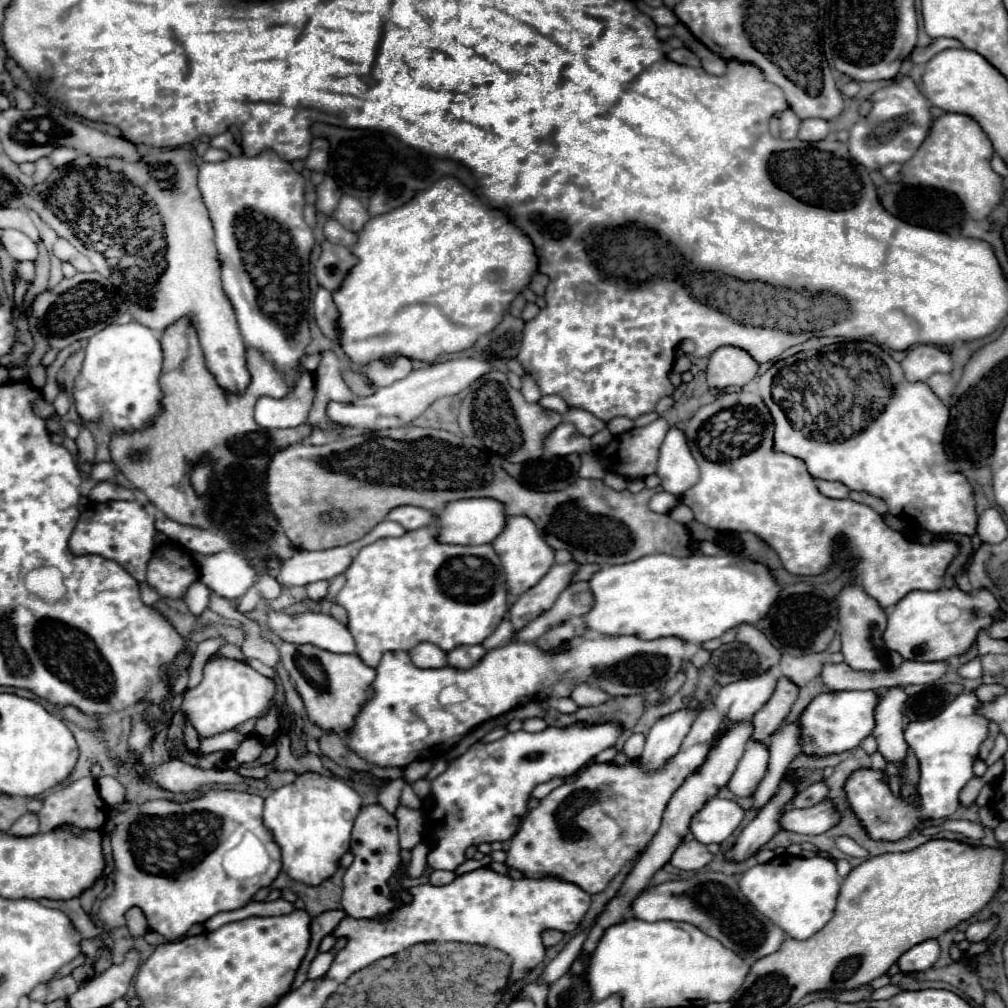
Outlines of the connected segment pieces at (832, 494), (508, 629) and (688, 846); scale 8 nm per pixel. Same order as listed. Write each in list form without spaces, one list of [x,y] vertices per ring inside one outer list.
[[[816,481],[816,487],[822,495],[826,495],[830,499],[846,499],[850,493],[850,489],[838,481]]]
[[[502,619],[502,623],[498,625],[498,629],[482,643],[482,647],[484,647],[484,649],[494,649],[494,647],[502,645],[504,641],[510,641],[510,639],[512,639],[512,633],[514,633],[512,623],[510,623],[508,619]]]
[[[694,839],[694,841],[682,843],[682,845],[674,851],[670,863],[672,863],[676,869],[698,871],[698,869],[702,869],[710,859],[712,859],[712,853],[708,851],[708,847],[702,845],[702,843],[696,843],[696,839]]]

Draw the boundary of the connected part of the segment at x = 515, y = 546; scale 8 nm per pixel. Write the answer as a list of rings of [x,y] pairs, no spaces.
[[[508,517],[502,533],[492,541],[492,547],[496,555],[502,561],[502,567],[506,571],[506,583],[508,591],[514,595],[520,595],[534,587],[554,565],[554,551],[546,545],[546,541],[538,535],[538,529],[532,519],[528,517]]]

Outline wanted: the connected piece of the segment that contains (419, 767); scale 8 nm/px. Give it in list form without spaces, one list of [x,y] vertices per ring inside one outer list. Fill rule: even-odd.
[[[418,760],[416,763],[410,763],[408,767],[404,767],[404,773],[406,773],[406,781],[408,783],[414,783],[416,779],[420,777],[426,777],[431,769],[431,762],[427,760]]]

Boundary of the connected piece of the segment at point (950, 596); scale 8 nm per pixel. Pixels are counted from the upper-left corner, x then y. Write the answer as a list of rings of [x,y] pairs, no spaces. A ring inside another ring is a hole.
[[[958,587],[940,589],[940,591],[910,591],[904,599],[900,599],[900,603],[896,603],[888,611],[888,627],[882,635],[882,639],[890,651],[900,653],[904,659],[910,659],[910,661],[946,661],[950,657],[966,653],[970,649],[970,645],[976,641],[978,629],[988,627],[990,623],[1000,619],[1000,615],[1002,613],[998,609],[994,595],[986,589],[976,591],[974,595],[968,595]]]

